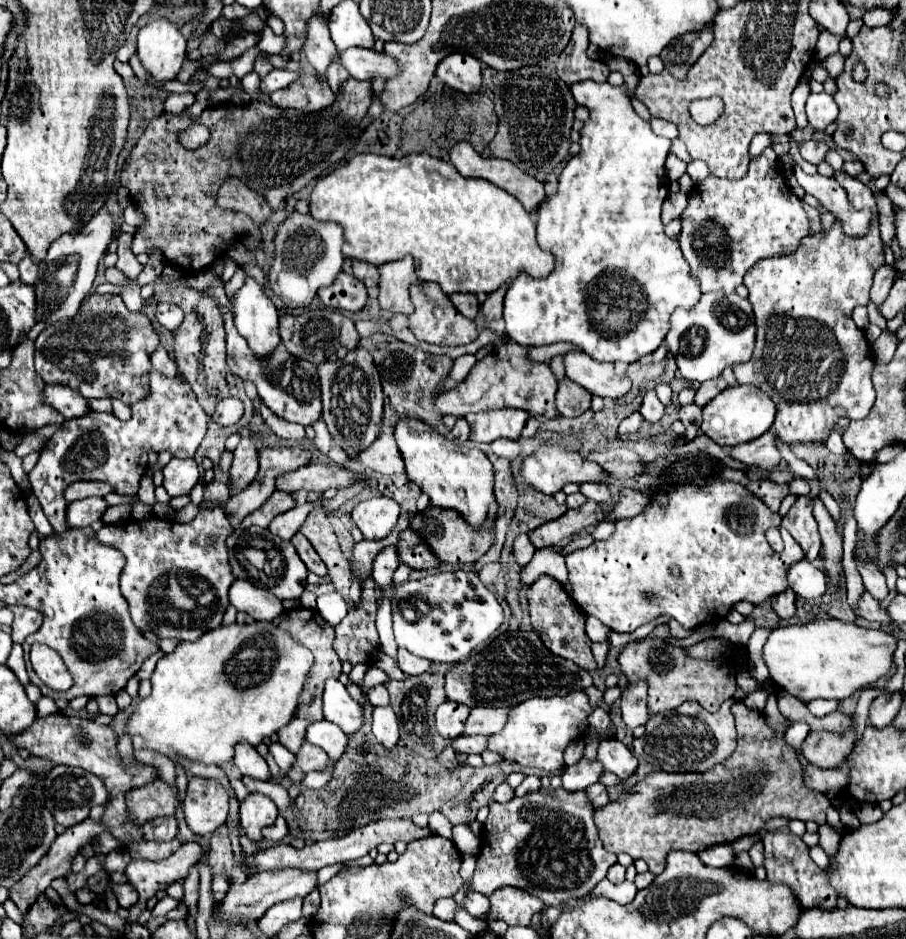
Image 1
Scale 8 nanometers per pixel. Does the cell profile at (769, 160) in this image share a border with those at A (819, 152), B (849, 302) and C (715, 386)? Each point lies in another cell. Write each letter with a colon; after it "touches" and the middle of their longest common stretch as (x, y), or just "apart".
A: apart
B: touches (773, 256)
C: apart

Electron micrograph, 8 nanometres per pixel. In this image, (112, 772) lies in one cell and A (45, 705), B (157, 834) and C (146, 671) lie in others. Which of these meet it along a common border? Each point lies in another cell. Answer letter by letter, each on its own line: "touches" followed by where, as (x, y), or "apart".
A: touches (47, 714)
B: touches (141, 832)
C: apart

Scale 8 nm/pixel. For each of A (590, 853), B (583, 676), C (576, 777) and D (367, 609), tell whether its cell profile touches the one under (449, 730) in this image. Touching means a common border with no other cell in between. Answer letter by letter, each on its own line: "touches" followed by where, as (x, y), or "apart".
A: apart
B: touches (459, 703)
C: apart
D: apart

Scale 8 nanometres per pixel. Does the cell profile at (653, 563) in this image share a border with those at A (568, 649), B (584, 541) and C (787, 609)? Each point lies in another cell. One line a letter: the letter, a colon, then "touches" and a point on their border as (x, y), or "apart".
A: touches (578, 605)
B: touches (579, 548)
C: touches (780, 593)

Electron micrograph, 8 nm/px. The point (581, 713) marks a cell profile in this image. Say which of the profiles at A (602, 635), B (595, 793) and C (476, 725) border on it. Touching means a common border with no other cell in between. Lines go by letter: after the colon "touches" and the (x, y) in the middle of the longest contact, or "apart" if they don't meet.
A: apart
B: apart
C: touches (503, 726)

